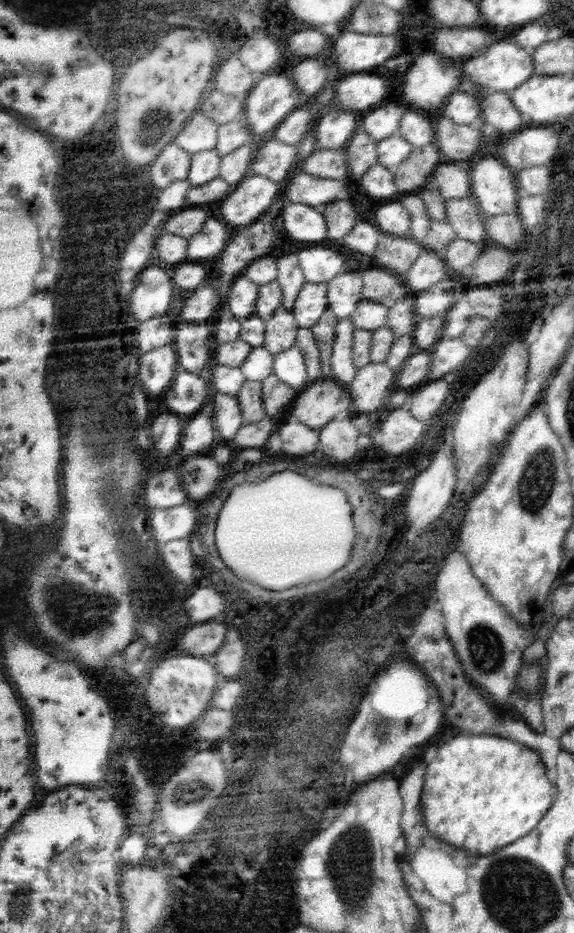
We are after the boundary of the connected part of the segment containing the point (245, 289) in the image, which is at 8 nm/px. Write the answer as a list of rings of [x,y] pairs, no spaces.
[[[246,275],[237,278],[229,287],[228,310],[240,321],[255,316],[259,285],[254,284]]]

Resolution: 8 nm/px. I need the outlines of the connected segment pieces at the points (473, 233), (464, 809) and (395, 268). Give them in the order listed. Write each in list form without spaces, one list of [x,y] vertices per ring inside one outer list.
[[[467,198],[447,199],[446,222],[456,231],[456,237],[469,242],[486,242],[483,210]]]
[[[463,733],[463,736],[452,737],[439,746],[437,757],[427,764],[424,778],[419,804],[423,806],[427,829],[432,836],[480,856],[488,856],[534,830],[558,794],[553,771],[545,768],[541,754],[499,735]]]
[[[382,232],[373,256],[384,270],[403,275],[412,268],[422,249],[421,244],[410,238],[393,237]]]

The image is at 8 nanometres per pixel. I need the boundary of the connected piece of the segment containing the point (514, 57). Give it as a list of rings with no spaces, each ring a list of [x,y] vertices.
[[[494,40],[482,56],[464,62],[464,72],[474,84],[510,93],[534,75],[533,56],[506,40]]]

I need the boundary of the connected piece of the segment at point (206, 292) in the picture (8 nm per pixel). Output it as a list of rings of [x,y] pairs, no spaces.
[[[203,283],[192,290],[190,296],[184,296],[184,302],[180,302],[180,306],[184,320],[208,323],[208,318],[218,306],[218,292],[213,285]]]

